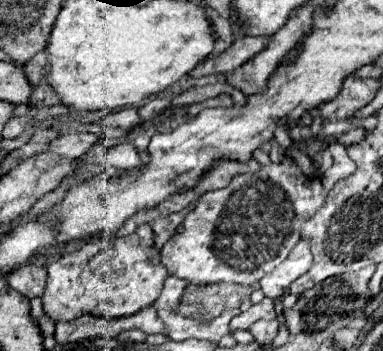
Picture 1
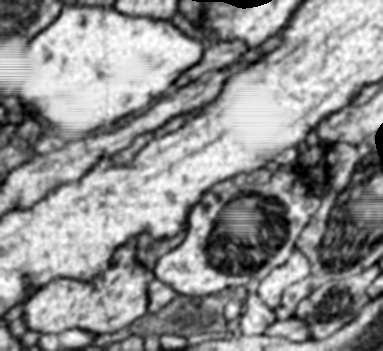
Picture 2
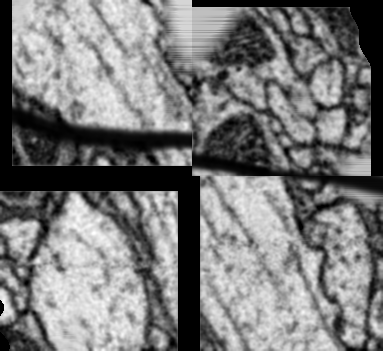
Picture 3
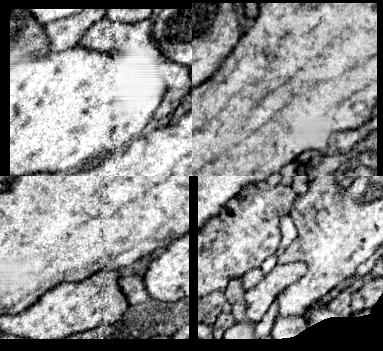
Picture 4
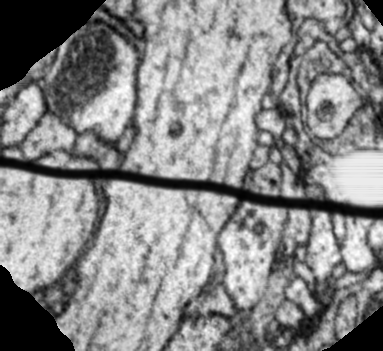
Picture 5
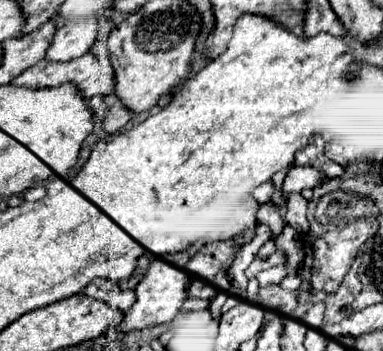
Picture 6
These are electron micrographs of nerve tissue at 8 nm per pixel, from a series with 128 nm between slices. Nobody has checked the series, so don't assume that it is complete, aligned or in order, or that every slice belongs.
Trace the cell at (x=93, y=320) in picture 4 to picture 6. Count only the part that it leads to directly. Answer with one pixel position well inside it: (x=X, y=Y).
(x=82, y=319)

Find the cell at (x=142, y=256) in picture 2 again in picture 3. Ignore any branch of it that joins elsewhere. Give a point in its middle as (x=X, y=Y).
(x=307, y=206)

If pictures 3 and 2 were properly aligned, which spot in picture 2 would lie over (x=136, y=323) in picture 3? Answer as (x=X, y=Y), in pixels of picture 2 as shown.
(x=54, y=132)

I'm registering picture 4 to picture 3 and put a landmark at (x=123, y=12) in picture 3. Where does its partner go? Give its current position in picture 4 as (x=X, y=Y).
(x=351, y=101)

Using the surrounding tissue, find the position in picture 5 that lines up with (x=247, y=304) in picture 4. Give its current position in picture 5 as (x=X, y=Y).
(x=318, y=242)

